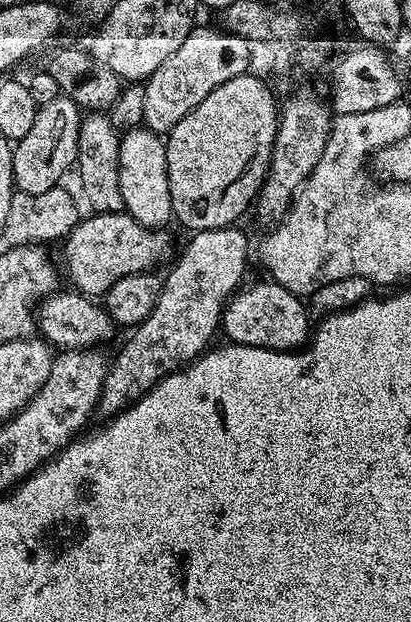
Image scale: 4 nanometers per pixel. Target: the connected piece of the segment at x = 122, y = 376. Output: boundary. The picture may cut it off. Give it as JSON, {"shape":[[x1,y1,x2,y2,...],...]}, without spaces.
{"shape":[[239,227,199,231,192,237,195,238,184,247,167,278,162,278,157,307,153,307,149,319,130,330,131,338,107,366,97,406,104,418,110,419,123,412,128,405,144,397,158,381,200,356,212,344,211,336,220,332,224,305,244,284,247,237]]}

